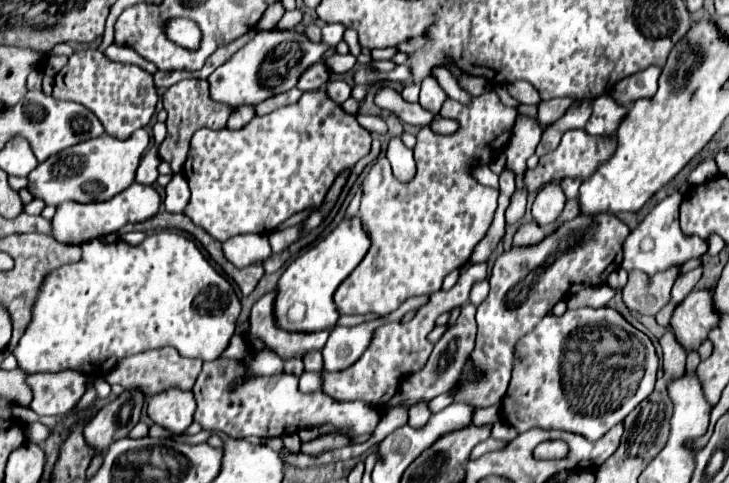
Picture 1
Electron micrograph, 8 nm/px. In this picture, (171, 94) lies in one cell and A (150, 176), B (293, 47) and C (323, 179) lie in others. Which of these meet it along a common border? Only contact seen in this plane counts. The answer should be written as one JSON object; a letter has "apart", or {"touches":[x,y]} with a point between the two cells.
{"A":{"touches":[159,154]},"B":{"touches":[214,99]},"C":{"touches":[191,138]}}

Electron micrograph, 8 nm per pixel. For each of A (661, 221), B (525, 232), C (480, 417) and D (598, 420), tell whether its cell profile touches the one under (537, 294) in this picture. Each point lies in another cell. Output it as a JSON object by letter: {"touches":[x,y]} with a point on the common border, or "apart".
{"A":{"touches":[622,247]},"B":{"touches":[530,244]},"C":{"touches":[486,407]},"D":{"touches":[512,355]}}

